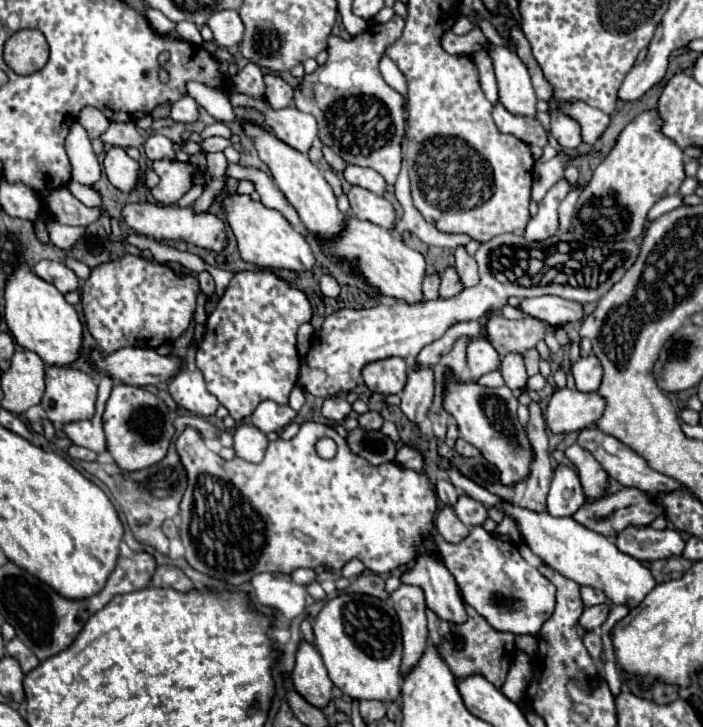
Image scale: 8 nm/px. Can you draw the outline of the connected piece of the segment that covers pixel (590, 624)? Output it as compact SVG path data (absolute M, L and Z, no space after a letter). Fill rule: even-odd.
M605 602L601 606L589 606L589 608L585 608L583 614L581 614L581 620L579 620L581 628L583 630L595 630L595 628L599 628L607 620L609 610L611 610L609 602Z

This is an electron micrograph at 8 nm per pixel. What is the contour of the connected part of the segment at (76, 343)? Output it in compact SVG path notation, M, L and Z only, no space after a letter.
M21 262L13 268L13 272L9 274L7 282L5 282L5 322L9 326L11 336L17 340L19 346L23 346L25 350L35 352L43 362L51 364L51 366L67 366L71 364L77 356L79 356L79 348L81 348L81 322L79 316L75 312L75 308L63 298L63 294L49 282L41 280L33 270L29 262Z

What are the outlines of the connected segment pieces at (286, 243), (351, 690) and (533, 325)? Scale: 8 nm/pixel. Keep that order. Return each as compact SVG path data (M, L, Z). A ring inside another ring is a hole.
M231 192L223 198L223 212L225 222L233 230L239 254L245 262L253 262L261 268L287 268L295 272L311 270L315 264L311 246L307 244L305 236L295 230L279 210L263 206L259 200L253 200L249 194Z
M341 592L325 602L313 620L315 648L319 650L331 682L357 700L397 700L401 694L401 628L395 608L387 600Z
M491 314L485 332L487 340L495 346L495 350L503 358L507 352L521 354L527 348L535 348L535 344L545 336L545 326L535 318L507 320L499 314Z

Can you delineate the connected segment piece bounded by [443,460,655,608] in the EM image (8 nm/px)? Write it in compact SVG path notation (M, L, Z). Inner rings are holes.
M445 460L443 466L445 466L445 472L447 472L449 480L453 482L453 486L457 486L461 492L465 492L473 500L485 504L487 508L497 508L505 516L513 518L519 526L519 532L521 532L523 540L531 548L531 552L537 554L547 566L551 566L553 570L557 570L565 578L571 578L579 586L599 588L599 590L605 592L605 596L613 604L627 604L629 608L639 606L643 602L643 598L655 588L655 580L653 580L649 568L645 568L639 560L629 558L629 554L623 554L611 538L581 526L573 518L555 518L547 512L533 512L533 510L527 510L527 508L521 508L521 506L513 506L511 502L491 494L487 488L475 484L467 476L463 476L447 460Z

